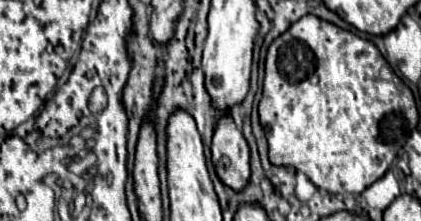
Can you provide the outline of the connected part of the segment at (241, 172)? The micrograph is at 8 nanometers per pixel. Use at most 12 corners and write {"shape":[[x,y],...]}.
{"shape":[[231,115],[215,125],[211,159],[231,189],[249,183],[249,147]]}

